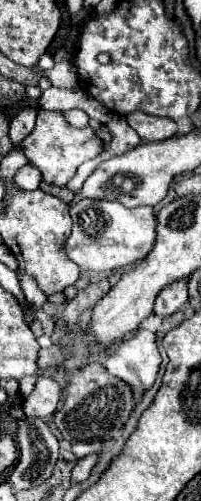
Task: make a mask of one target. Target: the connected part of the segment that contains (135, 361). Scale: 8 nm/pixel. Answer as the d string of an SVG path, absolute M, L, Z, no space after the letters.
M137 330L133 338L119 344L105 360L105 370L131 386L133 398L139 400L153 384L159 372L161 356L155 334Z

